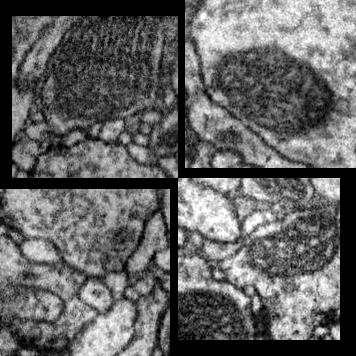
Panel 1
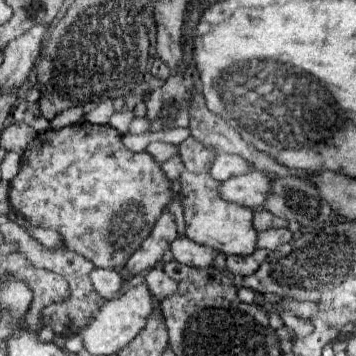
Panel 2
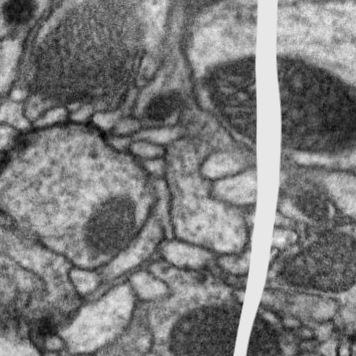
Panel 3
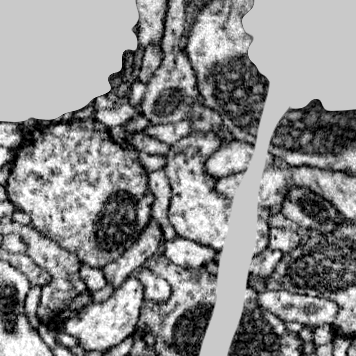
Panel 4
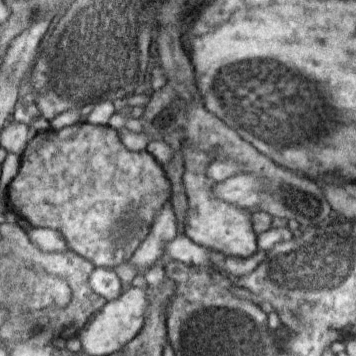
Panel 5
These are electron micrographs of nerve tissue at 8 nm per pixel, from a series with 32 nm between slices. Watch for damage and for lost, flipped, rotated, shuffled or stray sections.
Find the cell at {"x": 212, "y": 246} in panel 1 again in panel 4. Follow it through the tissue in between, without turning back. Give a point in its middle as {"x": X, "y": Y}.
{"x": 261, "y": 267}

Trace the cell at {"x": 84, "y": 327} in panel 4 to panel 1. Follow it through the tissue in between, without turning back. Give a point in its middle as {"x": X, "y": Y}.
{"x": 111, "y": 331}

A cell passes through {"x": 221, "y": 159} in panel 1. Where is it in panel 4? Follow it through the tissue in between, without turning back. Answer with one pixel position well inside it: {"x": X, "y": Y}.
{"x": 235, "y": 158}

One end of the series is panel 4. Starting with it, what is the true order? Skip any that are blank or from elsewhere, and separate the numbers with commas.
4, 3, 2, 5, 1

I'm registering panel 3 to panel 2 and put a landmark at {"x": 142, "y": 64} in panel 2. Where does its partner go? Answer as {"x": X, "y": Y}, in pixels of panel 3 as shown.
{"x": 129, "y": 64}

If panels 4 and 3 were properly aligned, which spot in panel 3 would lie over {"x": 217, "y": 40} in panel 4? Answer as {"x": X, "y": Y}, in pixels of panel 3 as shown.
{"x": 222, "y": 43}

